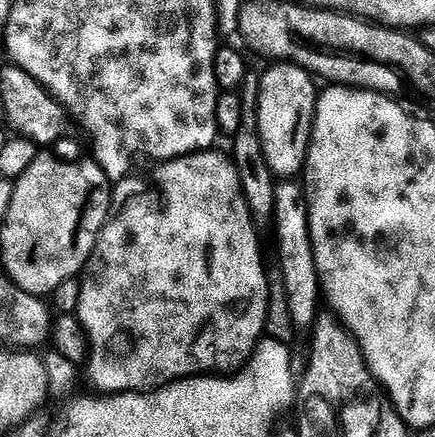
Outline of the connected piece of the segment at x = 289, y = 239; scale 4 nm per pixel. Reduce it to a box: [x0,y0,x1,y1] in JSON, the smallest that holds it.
[272,181,323,327]

